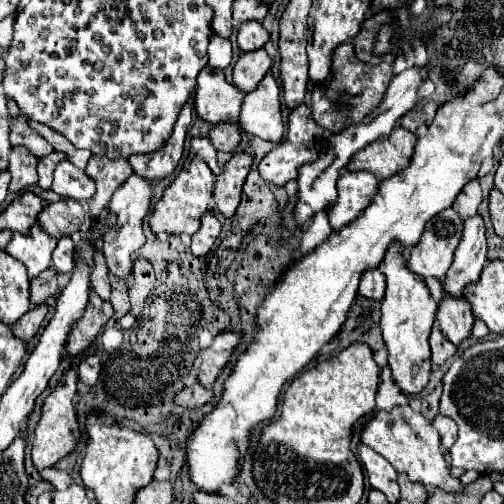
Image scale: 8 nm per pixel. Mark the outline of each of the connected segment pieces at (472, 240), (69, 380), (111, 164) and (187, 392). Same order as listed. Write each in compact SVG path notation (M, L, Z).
M480 216L468 218L464 224L462 240L456 248L456 256L448 274L442 280L442 290L452 298L460 298L464 288L476 284L486 258L486 236L484 236L484 220Z
M70 366L58 386L44 398L44 404L42 404L42 416L40 416L40 422L36 424L34 428L34 442L32 442L32 462L38 470L42 468L50 468L54 466L60 458L68 456L78 438L80 438L80 430L78 430L78 420L76 420L76 412L74 412L74 404L72 404L72 398L76 394L76 382L78 382L78 374L76 370Z
M90 158L86 166L88 176L96 180L96 192L92 200L86 200L90 206L90 222L98 222L104 208L108 206L108 200L112 198L114 190L126 182L126 178L132 174L132 168L126 158L108 160L108 158Z
M192 384L190 388L182 388L180 392L176 392L174 404L182 406L182 408L200 408L206 402L210 402L212 398L214 398L212 390L206 390L200 384Z

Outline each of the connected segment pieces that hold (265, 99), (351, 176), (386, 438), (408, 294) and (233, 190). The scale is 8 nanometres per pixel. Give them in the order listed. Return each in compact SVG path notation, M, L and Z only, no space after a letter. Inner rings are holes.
M268 72L258 88L244 96L240 126L246 134L278 144L284 134L280 116L280 88L274 76Z
M346 172L338 178L338 200L328 210L330 226L334 230L350 224L376 196L380 180L372 172Z
M408 404L394 406L392 412L378 410L366 424L362 432L362 442L382 454L396 468L396 472L406 472L412 482L424 484L426 488L440 488L448 494L462 494L466 488L460 478L452 476L450 466L444 460L440 434L436 432L436 428L432 428L432 424L420 412L414 412Z
M392 244L388 248L386 258L382 262L382 270L386 274L386 296L382 300L380 328L388 348L388 366L392 370L392 382L404 396L414 396L424 390L432 372L428 336L436 320L438 302L430 296L424 280L420 276L414 276L402 262L400 244Z
M238 152L230 158L230 162L224 166L224 172L216 178L214 200L216 208L226 218L230 218L240 204L242 184L250 172L250 166L252 166L252 156L246 152Z

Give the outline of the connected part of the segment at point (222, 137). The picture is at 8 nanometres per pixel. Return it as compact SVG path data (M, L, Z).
M216 124L210 130L210 140L216 150L232 152L240 144L240 126L238 124Z

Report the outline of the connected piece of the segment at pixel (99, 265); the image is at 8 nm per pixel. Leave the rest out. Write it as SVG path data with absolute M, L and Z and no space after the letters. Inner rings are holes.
M96 250L96 264L92 268L92 290L108 300L110 298L110 288L108 288L108 268L106 268L106 260L104 260L104 254L100 250Z

